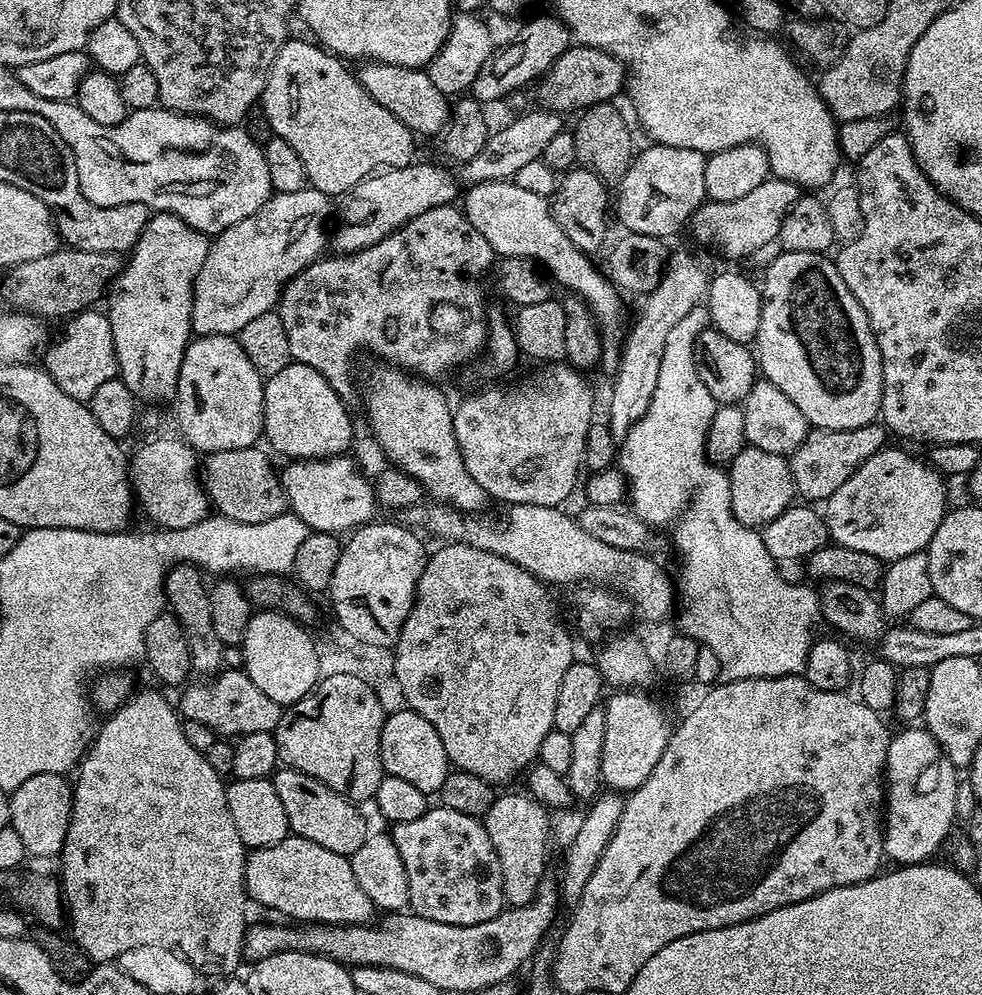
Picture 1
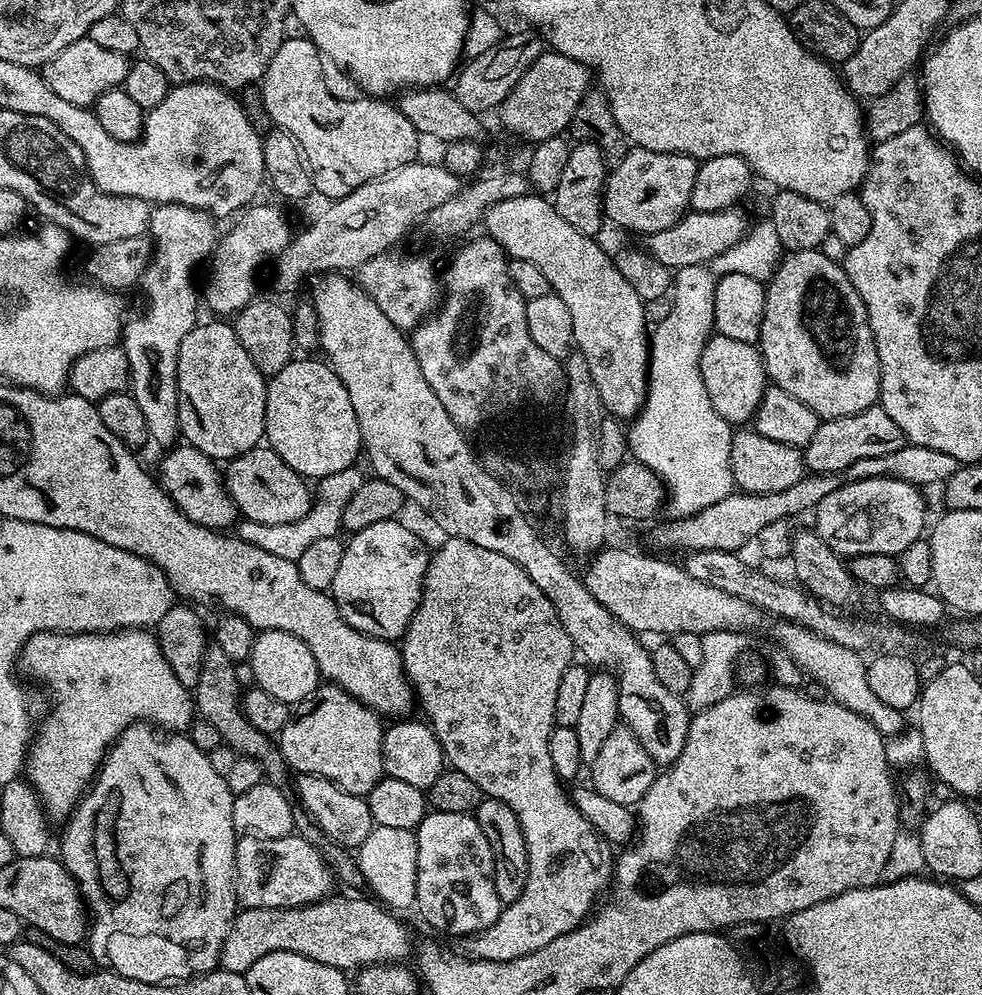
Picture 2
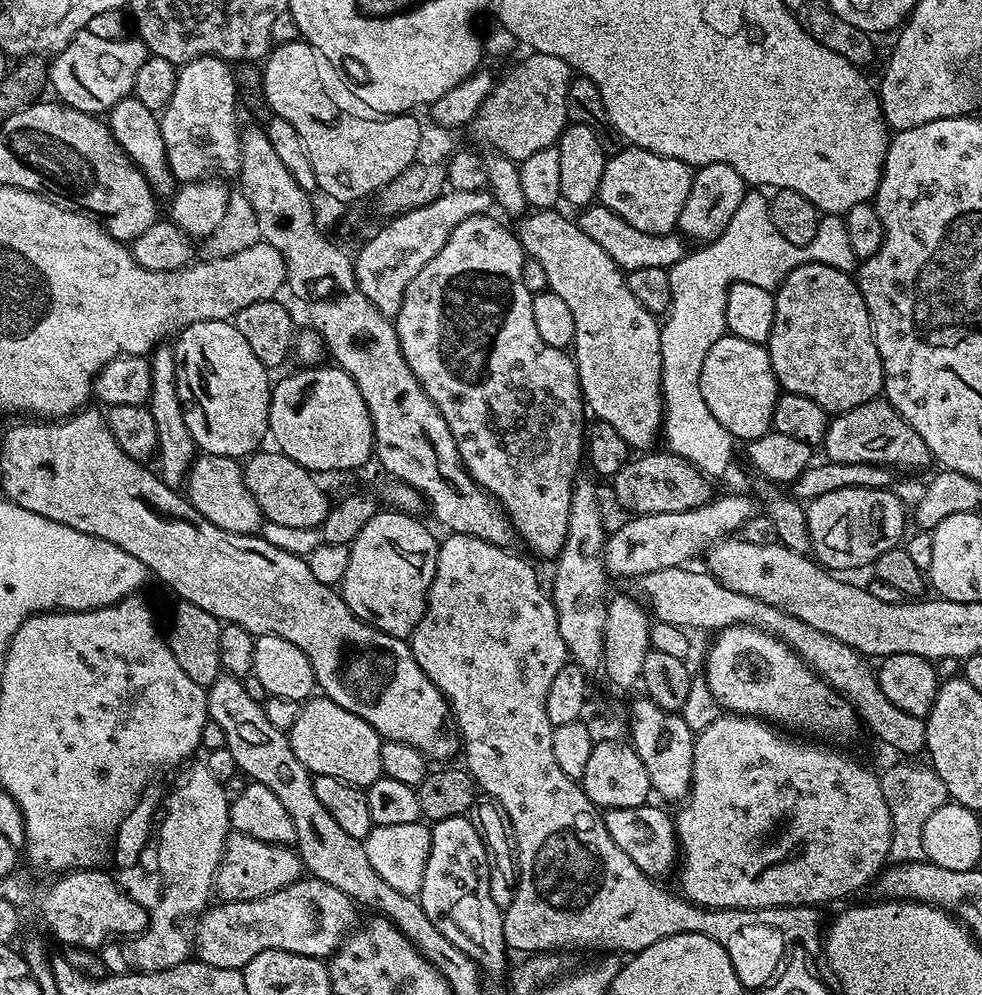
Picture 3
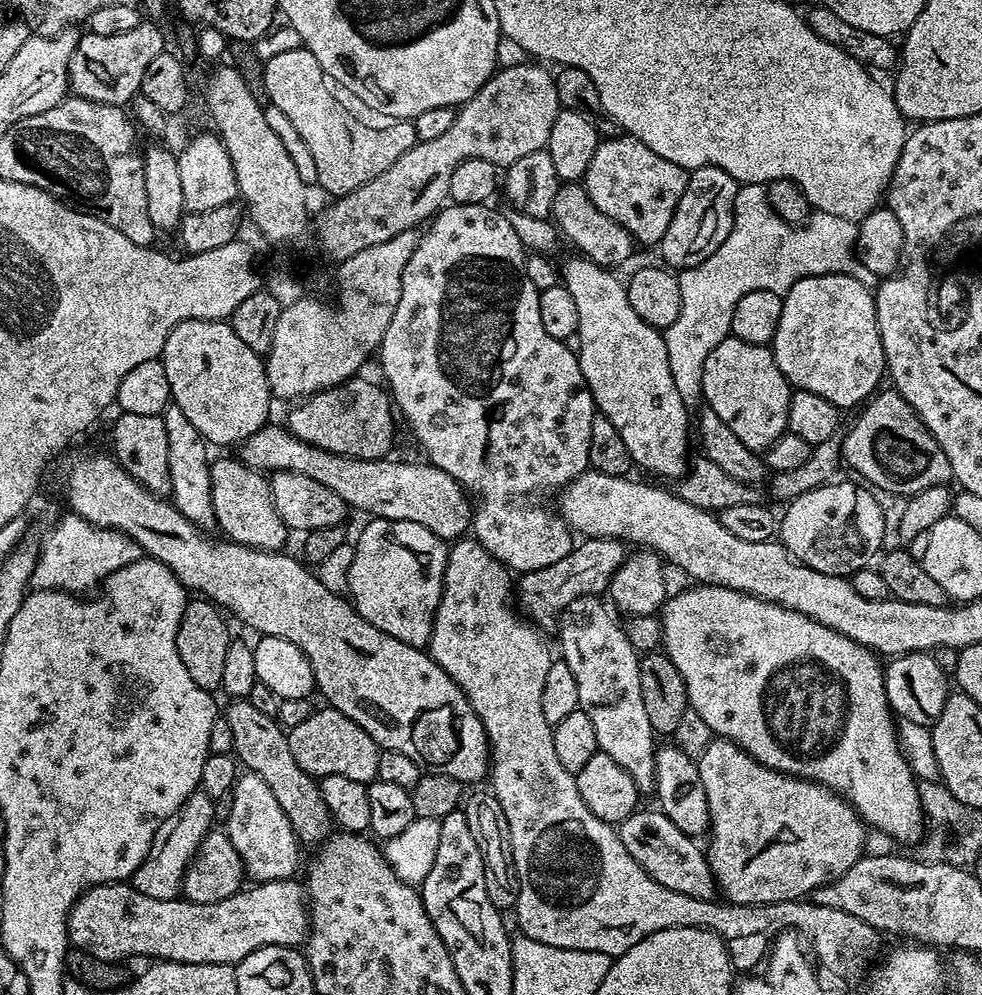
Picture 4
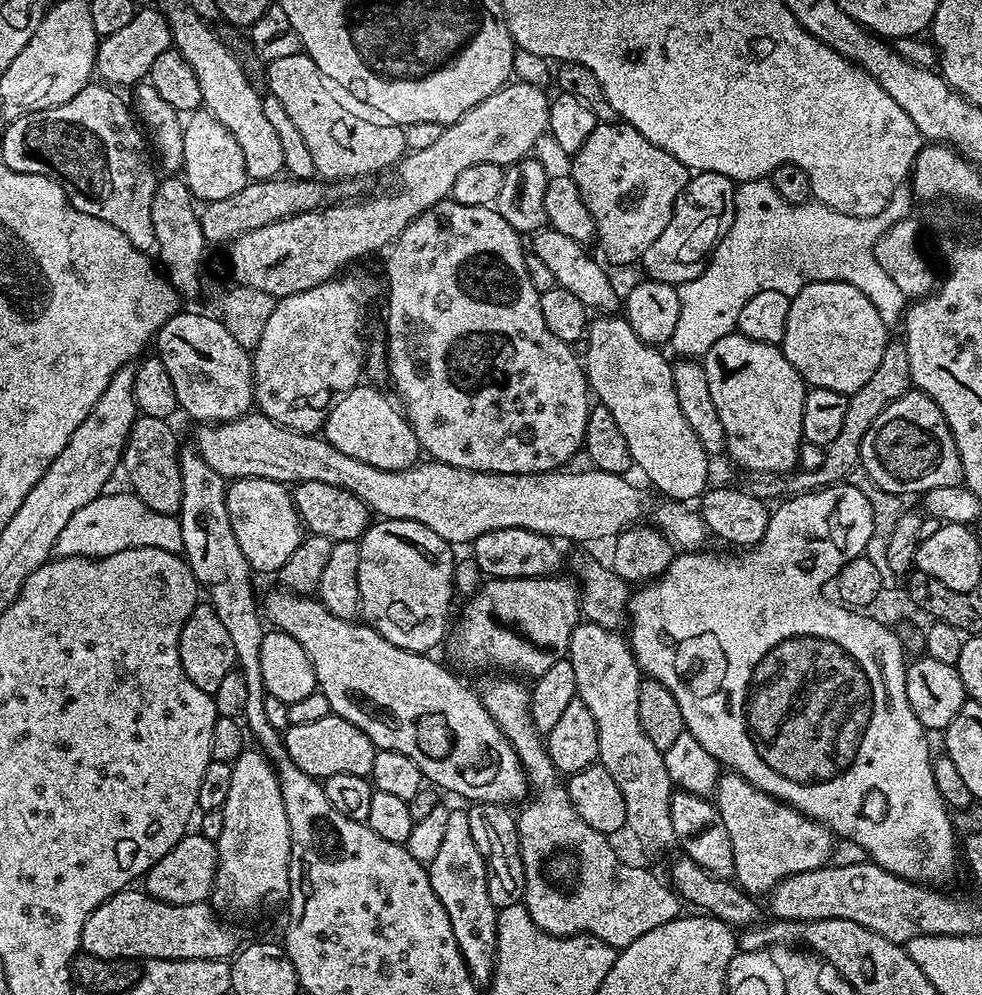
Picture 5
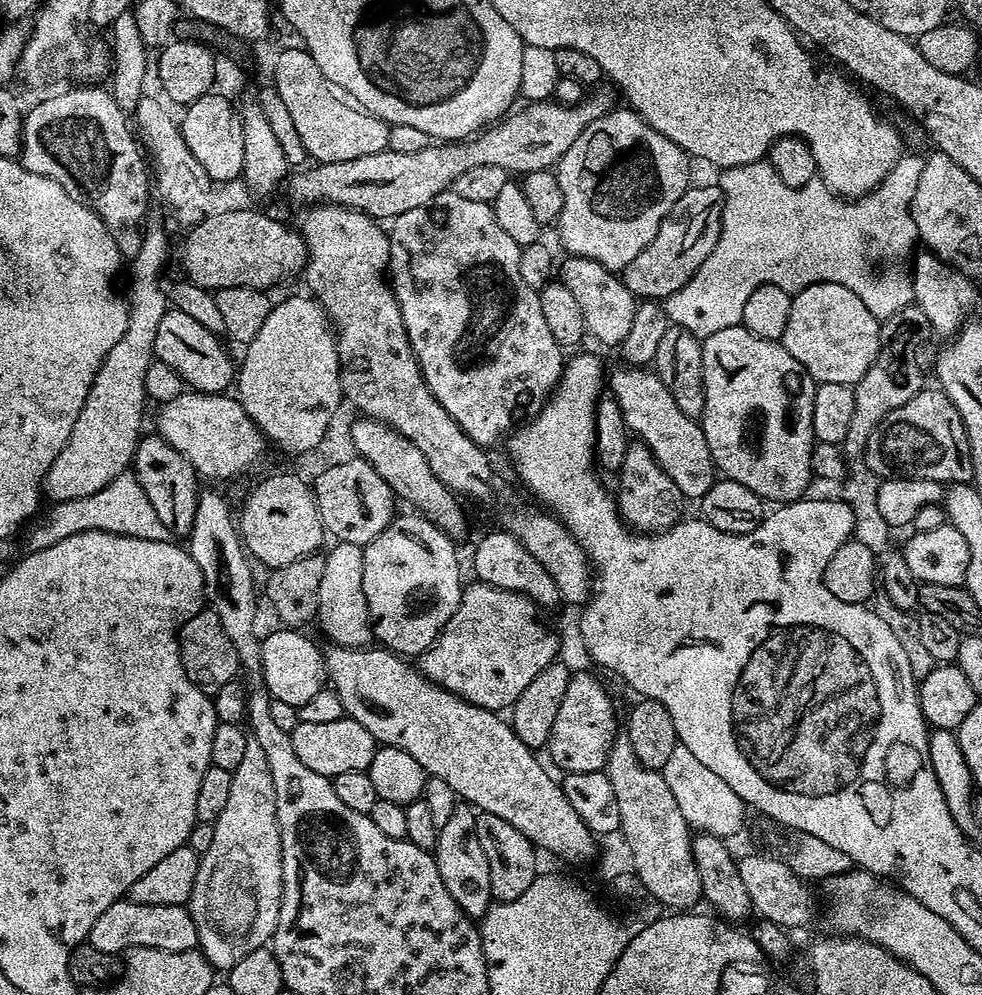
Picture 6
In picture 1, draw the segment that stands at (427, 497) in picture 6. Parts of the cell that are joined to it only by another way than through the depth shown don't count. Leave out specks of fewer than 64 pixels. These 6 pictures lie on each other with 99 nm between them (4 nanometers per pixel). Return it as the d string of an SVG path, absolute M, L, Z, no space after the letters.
M290 363L286 370L267 377L264 386L263 439L273 453L281 452L289 461L323 460L347 453L354 443L349 405L314 370L305 364Z

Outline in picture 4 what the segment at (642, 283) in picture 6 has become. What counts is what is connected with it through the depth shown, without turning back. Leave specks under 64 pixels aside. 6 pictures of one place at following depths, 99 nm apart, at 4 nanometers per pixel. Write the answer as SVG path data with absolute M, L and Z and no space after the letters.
M707 164L701 168L693 168L688 172L686 190L682 190L682 198L678 198L678 206L674 210L674 218L670 218L670 226L666 226L666 234L662 234L658 251L665 265L672 270L693 268L722 242L726 242L726 234L732 229L732 215L734 214L734 198L736 197L737 182L726 174L726 170L715 168Z

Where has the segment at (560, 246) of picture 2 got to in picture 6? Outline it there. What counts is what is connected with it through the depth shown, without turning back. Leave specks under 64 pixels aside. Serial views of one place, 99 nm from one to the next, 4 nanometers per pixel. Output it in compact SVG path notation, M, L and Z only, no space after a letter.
M620 366L613 376L611 373L610 394L618 406L622 406L622 418L629 433L652 451L658 466L670 474L670 479L678 485L678 490L682 490L684 497L704 496L718 479L710 446L706 446L706 434L693 417L678 410L670 390L666 390L655 371L644 366Z

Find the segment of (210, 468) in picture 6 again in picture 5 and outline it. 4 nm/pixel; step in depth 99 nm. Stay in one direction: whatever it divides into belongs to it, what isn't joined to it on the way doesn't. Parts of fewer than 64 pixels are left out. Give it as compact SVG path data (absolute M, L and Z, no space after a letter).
M249 410L246 415L240 416L237 420L204 422L197 428L200 429L196 432L196 440L194 440L195 448L200 451L202 458L206 458L206 462L210 462L211 468L218 470L218 474L224 476L225 481L231 482L241 480L242 478L250 478L251 476L261 476L262 478L270 478L274 482L289 486L295 486L302 482L326 482L332 486L350 490L362 503L367 504L369 509L377 517L385 520L413 520L430 530L434 530L434 534L438 534L438 538L442 538L446 543L453 546L459 546L459 544L464 544L464 546L471 545L472 541L477 540L482 534L493 532L494 530L502 530L503 528L521 528L522 530L530 530L531 532L540 532L543 536L559 538L561 541L563 541L562 539L604 540L607 536L609 538L619 536L625 528L637 523L643 517L640 515L644 512L644 492L640 488L635 488L630 482L631 479L623 476L615 476L614 474L606 474L605 472L597 472L595 470L587 470L588 472L568 472L572 470L557 470L554 472L471 472L465 468L439 462L427 462L428 464L417 462L406 470L378 470L366 462L358 462L358 458L350 458L350 454L342 454L342 450L334 450L334 446L330 446L330 442L325 440L323 435L310 432L295 432L278 422L274 422L270 418L266 418L259 410Z

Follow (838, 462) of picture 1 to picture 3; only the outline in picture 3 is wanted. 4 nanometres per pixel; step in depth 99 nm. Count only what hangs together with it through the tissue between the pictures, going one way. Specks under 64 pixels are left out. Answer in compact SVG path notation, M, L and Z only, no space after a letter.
M883 398L833 415L828 421L822 451L828 460L834 462L880 464L883 468L905 468L908 472L916 472L930 464L928 447L926 442L922 442L922 438L918 438L918 430L914 430L910 422L903 420L898 410L894 410L894 406L890 406Z

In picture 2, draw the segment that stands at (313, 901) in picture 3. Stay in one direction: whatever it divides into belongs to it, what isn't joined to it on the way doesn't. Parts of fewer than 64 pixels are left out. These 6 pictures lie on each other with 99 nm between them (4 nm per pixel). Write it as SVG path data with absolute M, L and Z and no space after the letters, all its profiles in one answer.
M329 894L323 900L307 904L301 908L244 908L237 911L235 918L232 920L230 930L224 939L222 946L222 954L220 955L219 967L226 972L238 972L246 974L250 970L250 966L254 966L254 962L258 962L258 958L266 958L266 954L274 954L275 952L293 952L294 954L302 954L302 958L310 958L314 962L322 962L322 966L334 966L341 970L359 970L367 968L369 964L395 964L397 962L404 962L413 955L414 943L412 944L412 936L408 933L408 928L399 920L399 915L393 914L385 905L377 902L375 899L367 898L363 900L362 897L356 896L360 894L348 894L352 896L336 896L337 894Z

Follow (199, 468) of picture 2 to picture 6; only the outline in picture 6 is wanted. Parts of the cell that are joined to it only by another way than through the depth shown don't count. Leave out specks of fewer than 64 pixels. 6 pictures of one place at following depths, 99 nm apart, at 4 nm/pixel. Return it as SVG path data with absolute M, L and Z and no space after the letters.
M280 472L277 476L268 476L248 497L244 500L244 505L241 506L240 510L238 508L238 531L240 533L241 541L251 559L253 561L261 560L265 564L265 569L271 570L274 568L281 568L286 566L290 562L294 562L298 558L303 556L314 556L321 551L320 543L326 540L326 533L324 527L322 526L322 518L318 514L318 506L316 505L316 496L312 493L309 481L299 480L292 472Z

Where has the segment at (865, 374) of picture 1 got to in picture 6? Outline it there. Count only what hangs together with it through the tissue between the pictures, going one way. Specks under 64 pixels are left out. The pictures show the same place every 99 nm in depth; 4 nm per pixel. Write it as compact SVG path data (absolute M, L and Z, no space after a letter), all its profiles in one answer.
M834 282L815 284L793 295L782 343L798 362L802 362L806 374L817 384L838 382L854 386L862 374L870 370L878 354L880 325L881 321L866 310L862 298L858 298L854 290L846 290L846 286Z

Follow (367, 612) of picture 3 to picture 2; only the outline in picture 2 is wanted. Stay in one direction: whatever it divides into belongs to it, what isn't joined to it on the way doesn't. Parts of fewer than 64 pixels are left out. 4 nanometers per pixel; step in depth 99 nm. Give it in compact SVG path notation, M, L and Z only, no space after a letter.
M399 519L374 522L366 530L351 533L330 589L342 618L354 630L393 642L403 637L420 605L430 559L429 549L424 549L423 542L400 523Z

